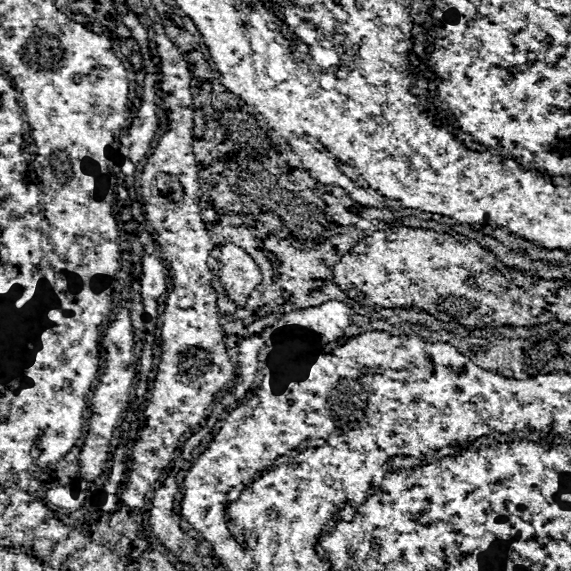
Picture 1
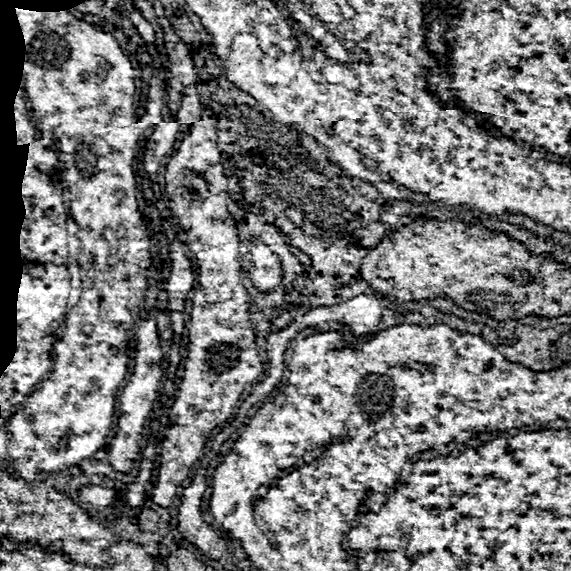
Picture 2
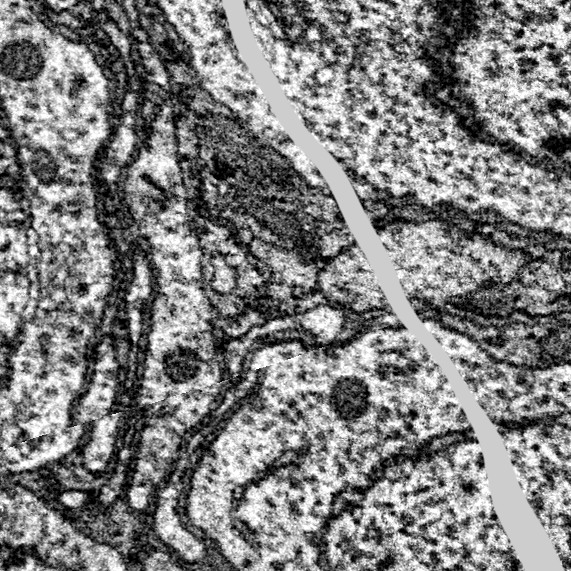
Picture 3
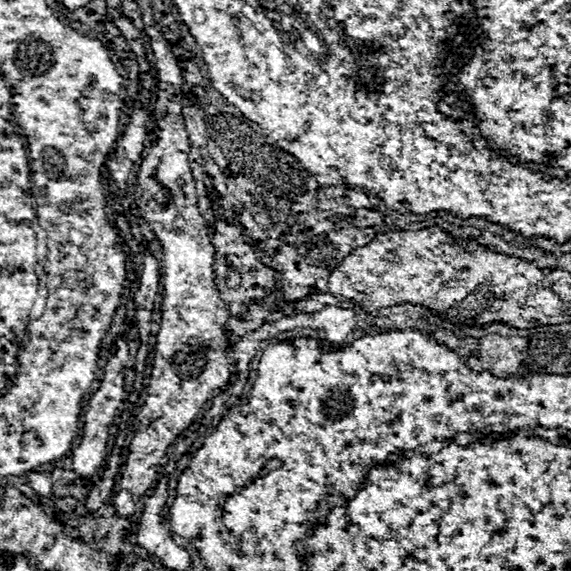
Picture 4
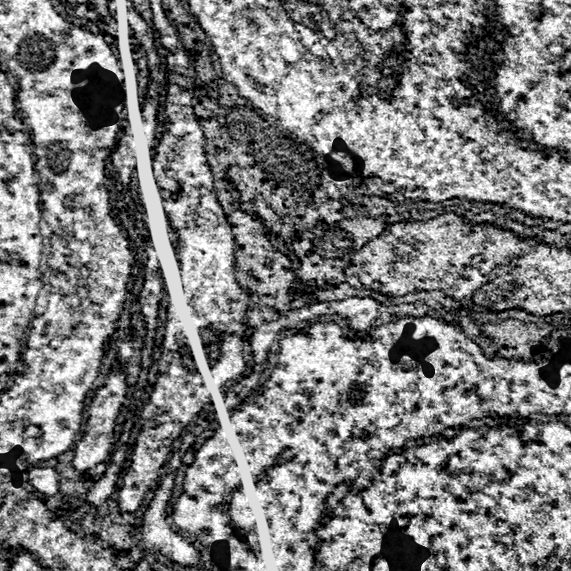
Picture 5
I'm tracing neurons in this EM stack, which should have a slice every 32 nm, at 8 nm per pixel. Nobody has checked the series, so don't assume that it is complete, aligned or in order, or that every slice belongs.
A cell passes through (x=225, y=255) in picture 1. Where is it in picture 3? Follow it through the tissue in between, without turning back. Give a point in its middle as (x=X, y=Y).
(x=225, y=278)

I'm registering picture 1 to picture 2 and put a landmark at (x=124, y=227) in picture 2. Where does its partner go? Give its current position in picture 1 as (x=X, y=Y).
(x=99, y=229)

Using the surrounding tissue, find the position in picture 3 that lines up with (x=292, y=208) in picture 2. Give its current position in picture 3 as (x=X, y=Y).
(x=250, y=219)

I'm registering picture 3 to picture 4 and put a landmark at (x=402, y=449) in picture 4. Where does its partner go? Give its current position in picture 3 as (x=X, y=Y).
(x=413, y=441)

